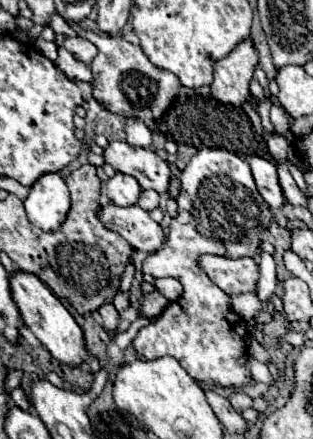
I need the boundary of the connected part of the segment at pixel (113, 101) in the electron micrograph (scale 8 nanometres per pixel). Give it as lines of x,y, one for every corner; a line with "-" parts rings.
76,25
76,33
80,37
90,39
98,47
98,55
90,63
92,75
94,75
92,95
104,109
108,109
114,115
136,117
136,119
144,121
146,125
152,121
158,121
166,113
166,109
170,107
170,103
174,101
174,97
178,95
178,91
182,87
174,73
152,65
150,59
144,55
144,51
138,45
128,43
120,35
100,37
92,31
80,29
78,25

